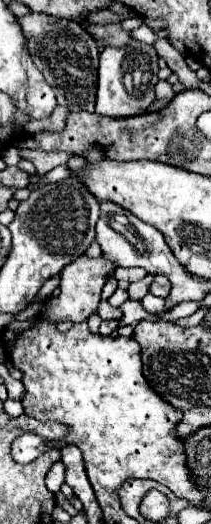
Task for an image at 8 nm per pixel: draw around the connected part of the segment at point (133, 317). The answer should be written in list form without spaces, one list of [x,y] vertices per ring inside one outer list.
[[[128,299],[122,304],[121,309],[123,311],[123,317],[119,320],[120,326],[132,325],[138,323],[141,320],[160,320],[158,317],[151,315],[145,311],[139,301]]]

